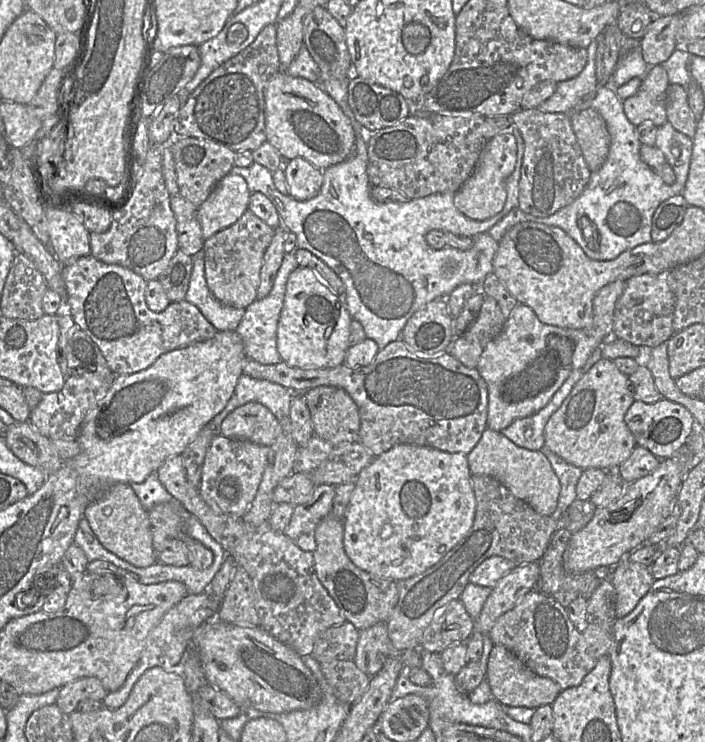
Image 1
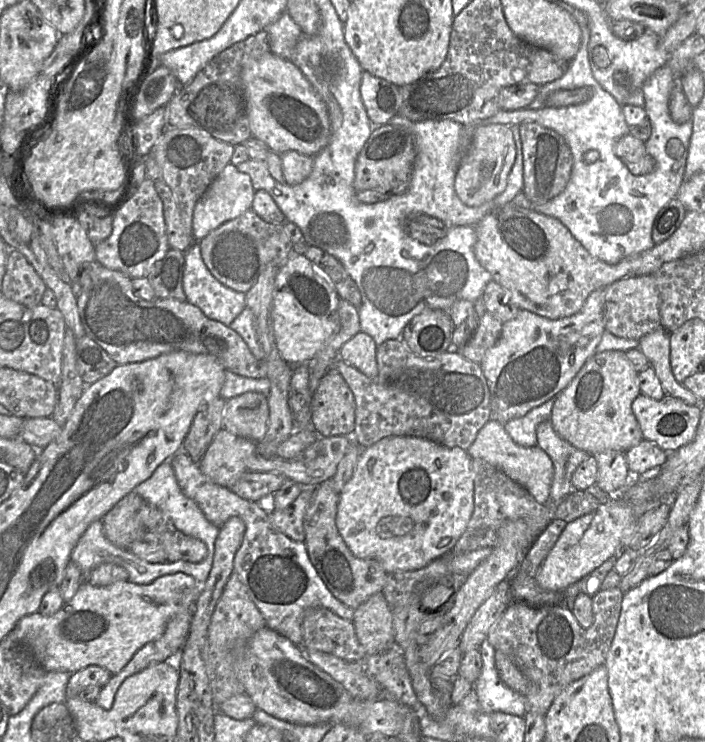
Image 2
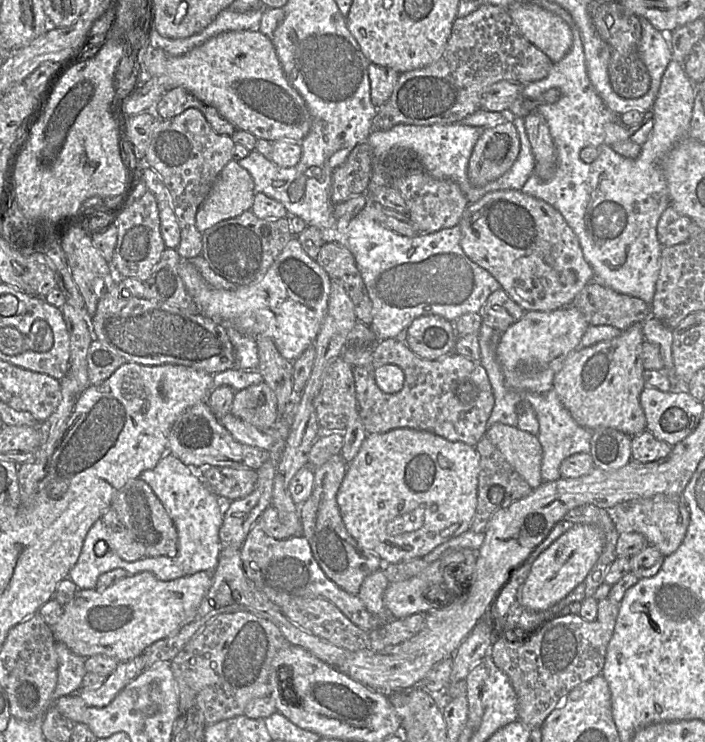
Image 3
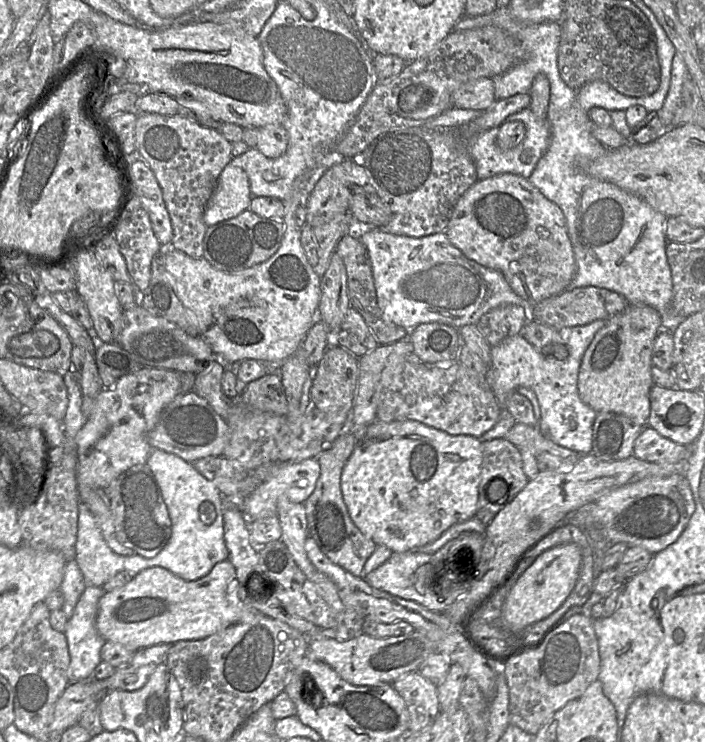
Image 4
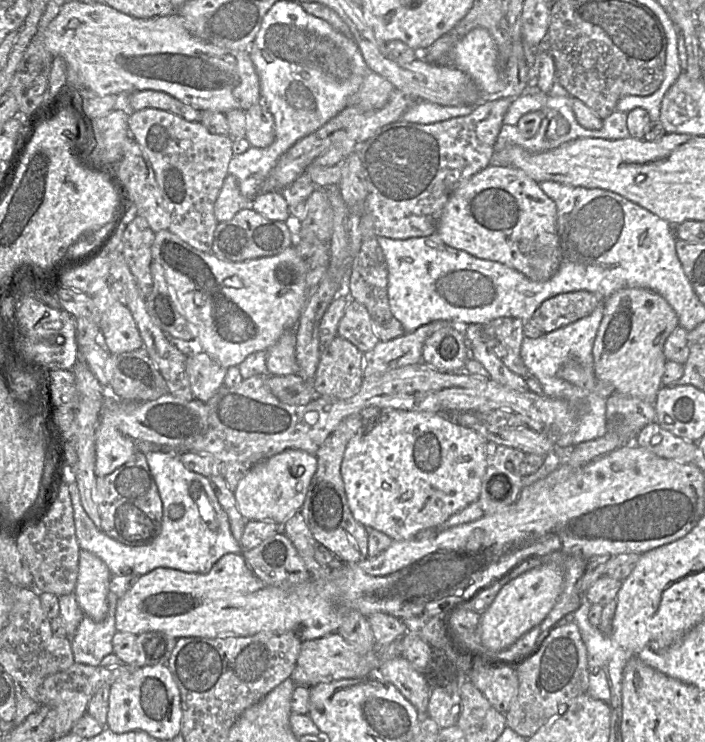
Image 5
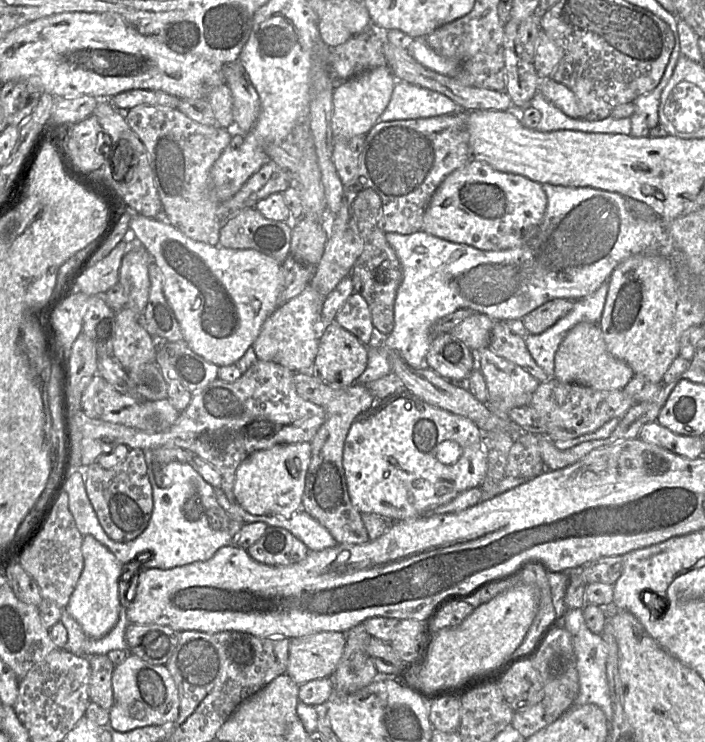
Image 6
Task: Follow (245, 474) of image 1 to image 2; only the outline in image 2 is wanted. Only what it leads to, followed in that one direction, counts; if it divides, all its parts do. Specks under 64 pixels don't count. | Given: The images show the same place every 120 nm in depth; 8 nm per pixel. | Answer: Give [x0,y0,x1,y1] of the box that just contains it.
[200,428,257,488]

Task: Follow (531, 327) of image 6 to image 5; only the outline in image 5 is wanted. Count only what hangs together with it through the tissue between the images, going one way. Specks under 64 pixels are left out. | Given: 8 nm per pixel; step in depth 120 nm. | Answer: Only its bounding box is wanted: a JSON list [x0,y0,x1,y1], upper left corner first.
[530,291,605,333]

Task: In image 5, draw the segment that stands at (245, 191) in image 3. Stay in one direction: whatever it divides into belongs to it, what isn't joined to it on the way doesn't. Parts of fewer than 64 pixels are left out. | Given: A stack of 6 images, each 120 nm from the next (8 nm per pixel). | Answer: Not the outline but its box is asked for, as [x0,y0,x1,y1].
[214,174,250,221]

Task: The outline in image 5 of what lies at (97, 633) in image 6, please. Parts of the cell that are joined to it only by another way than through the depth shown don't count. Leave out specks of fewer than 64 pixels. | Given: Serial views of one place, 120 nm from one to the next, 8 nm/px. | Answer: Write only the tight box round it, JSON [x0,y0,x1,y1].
[74,550,111,622]

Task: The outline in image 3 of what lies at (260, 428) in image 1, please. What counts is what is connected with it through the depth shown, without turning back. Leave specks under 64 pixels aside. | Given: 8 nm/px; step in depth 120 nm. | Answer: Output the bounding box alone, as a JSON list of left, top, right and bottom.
[230,381,278,428]

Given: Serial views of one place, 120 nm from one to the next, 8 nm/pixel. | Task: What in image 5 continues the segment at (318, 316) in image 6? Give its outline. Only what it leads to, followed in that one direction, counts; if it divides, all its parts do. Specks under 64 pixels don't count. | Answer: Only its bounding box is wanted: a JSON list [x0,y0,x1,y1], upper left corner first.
[266,330,297,375]

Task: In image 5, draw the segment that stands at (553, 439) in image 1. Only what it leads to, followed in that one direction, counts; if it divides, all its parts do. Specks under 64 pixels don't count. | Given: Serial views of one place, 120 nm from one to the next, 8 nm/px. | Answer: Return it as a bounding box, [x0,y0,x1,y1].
[594,288,679,404]

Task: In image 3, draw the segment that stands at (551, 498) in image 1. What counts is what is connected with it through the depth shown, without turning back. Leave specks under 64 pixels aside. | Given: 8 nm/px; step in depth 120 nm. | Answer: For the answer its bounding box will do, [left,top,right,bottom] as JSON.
[485,423,543,489]

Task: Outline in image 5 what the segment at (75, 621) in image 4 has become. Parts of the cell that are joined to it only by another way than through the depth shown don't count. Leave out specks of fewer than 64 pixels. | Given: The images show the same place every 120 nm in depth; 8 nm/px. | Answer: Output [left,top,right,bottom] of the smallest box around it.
[71,591,118,666]

